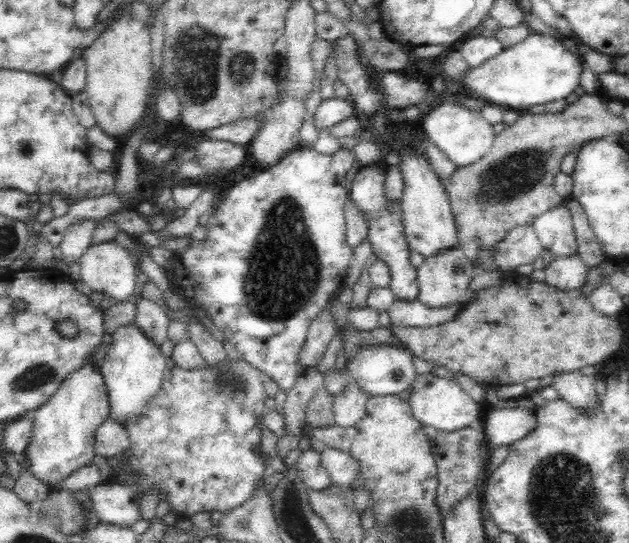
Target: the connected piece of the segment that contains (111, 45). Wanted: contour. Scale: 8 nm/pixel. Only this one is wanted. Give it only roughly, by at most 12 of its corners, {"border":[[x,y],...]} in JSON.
{"border":[[120,16],[83,49],[96,125],[119,141],[147,107],[149,29]]}

